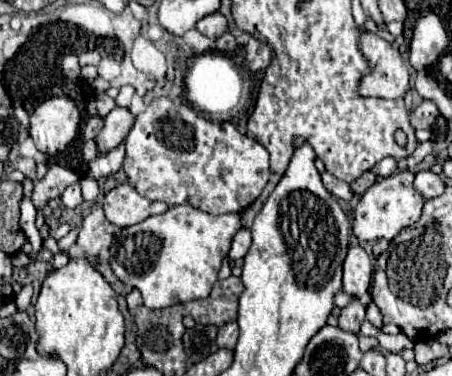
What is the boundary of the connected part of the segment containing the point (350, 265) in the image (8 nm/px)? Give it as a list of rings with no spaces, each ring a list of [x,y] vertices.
[[[351,246],[343,262],[343,292],[361,298],[369,290],[373,264],[361,246]]]

